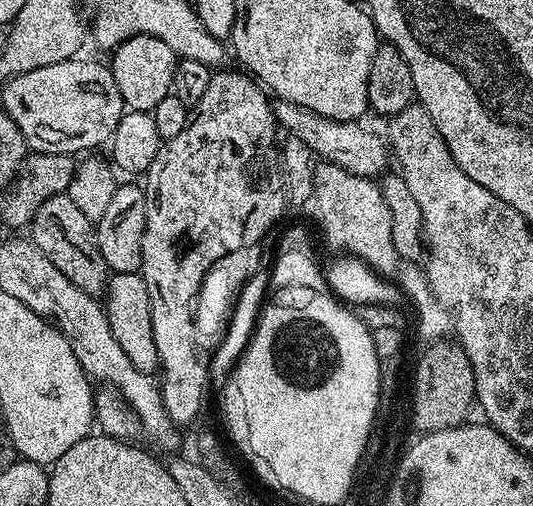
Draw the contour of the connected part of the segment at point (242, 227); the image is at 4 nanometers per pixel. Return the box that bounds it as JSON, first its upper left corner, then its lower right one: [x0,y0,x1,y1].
[139,70,287,426]

